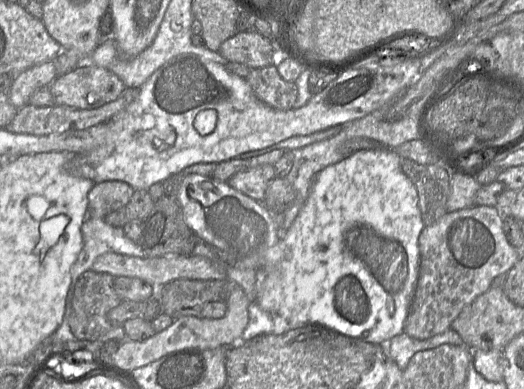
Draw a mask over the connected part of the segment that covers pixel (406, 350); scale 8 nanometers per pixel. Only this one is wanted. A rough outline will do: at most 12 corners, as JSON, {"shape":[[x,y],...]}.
{"shape":[[452,329],[425,340],[405,332],[389,341],[389,358],[401,371],[419,351],[444,344],[467,347]]}

